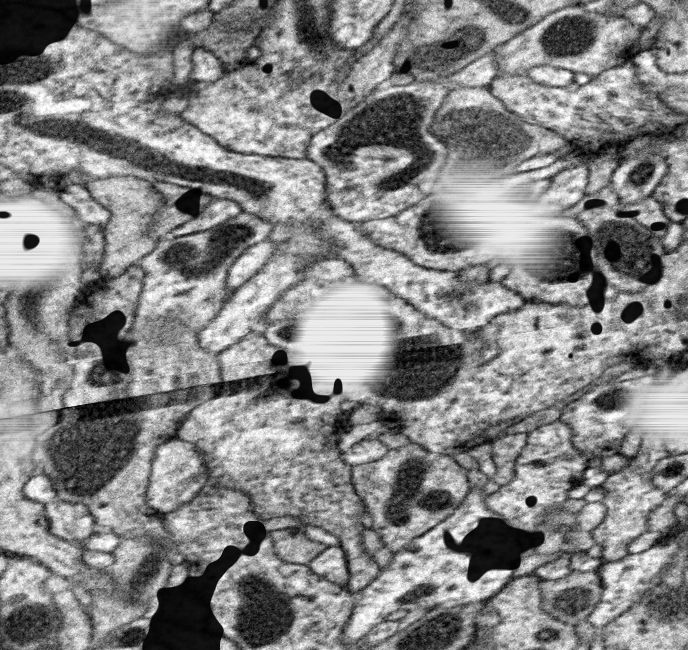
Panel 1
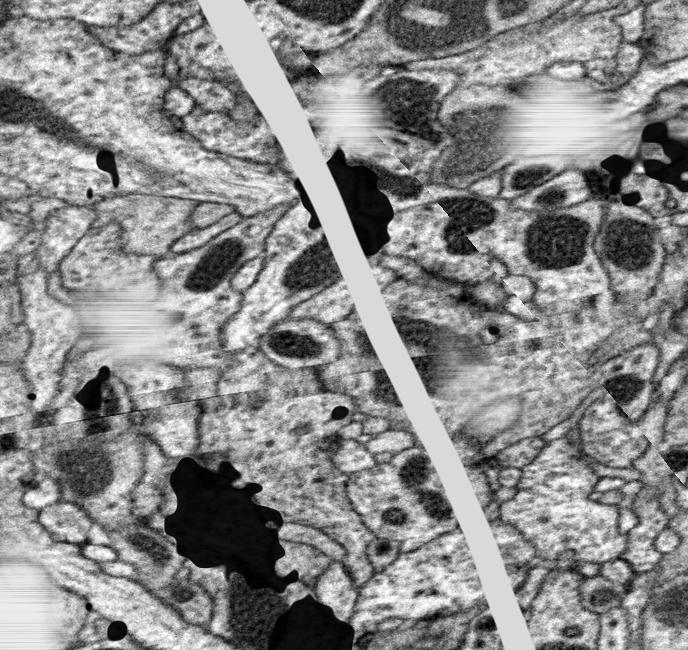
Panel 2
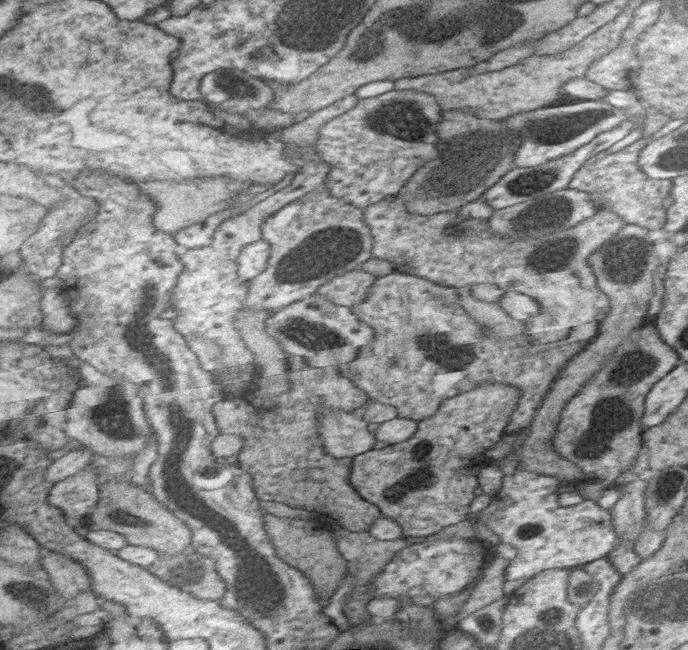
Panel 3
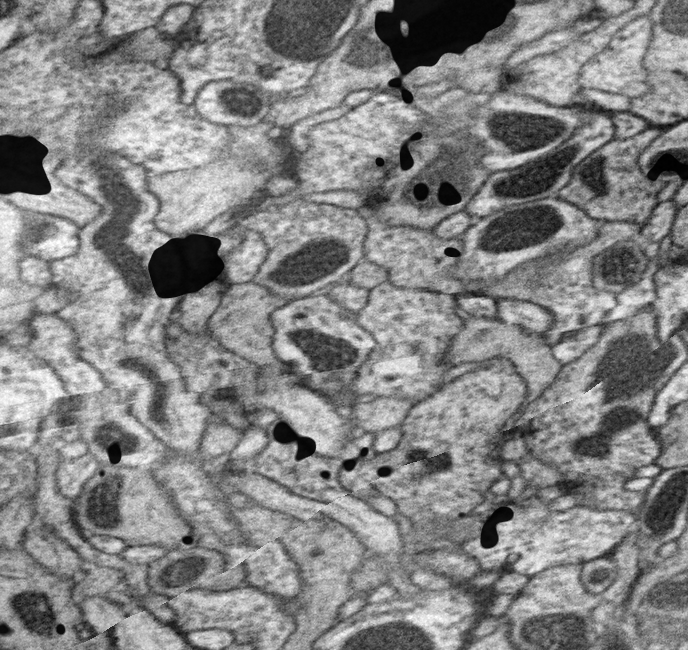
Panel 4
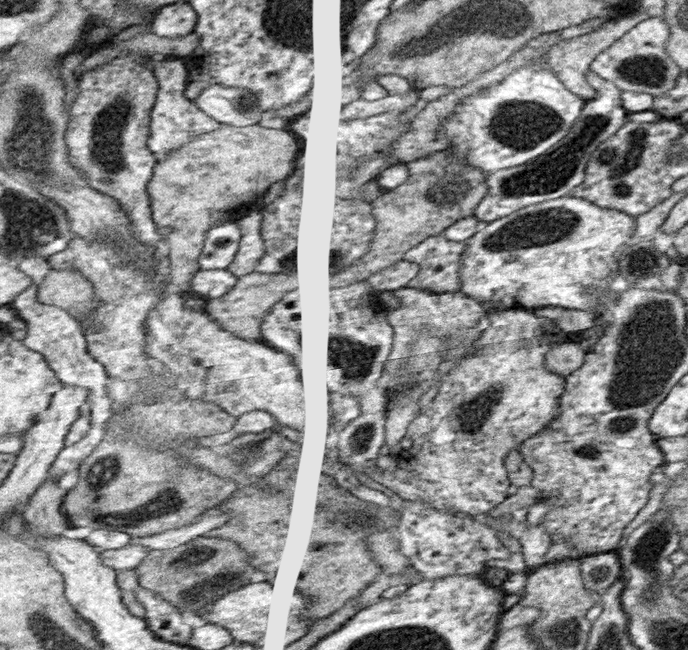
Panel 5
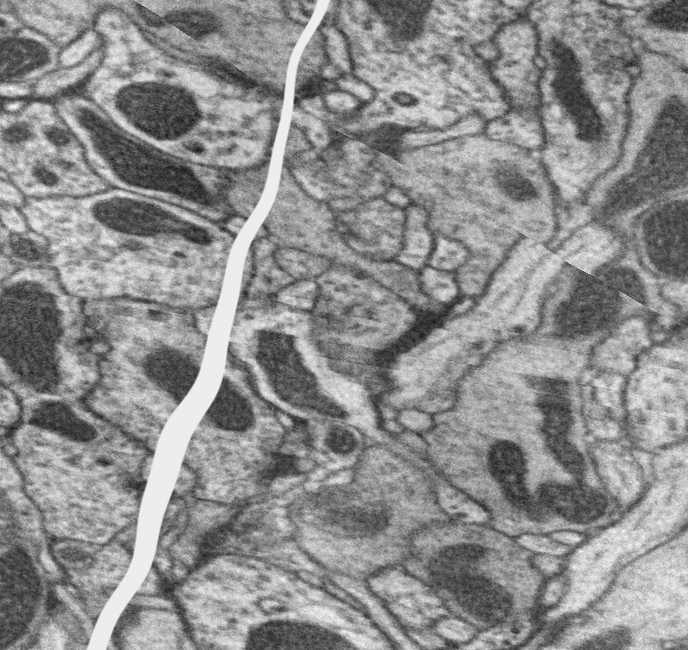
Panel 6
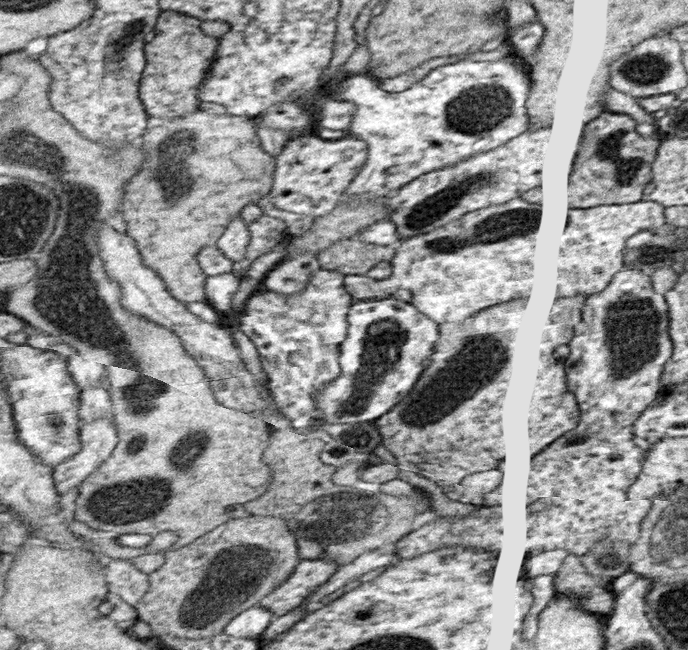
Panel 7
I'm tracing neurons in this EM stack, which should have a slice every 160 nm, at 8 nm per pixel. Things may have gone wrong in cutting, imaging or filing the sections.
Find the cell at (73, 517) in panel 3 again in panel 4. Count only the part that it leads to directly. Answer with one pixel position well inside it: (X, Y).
(73, 474)

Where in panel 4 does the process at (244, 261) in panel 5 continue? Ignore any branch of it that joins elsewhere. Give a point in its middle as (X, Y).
(242, 265)

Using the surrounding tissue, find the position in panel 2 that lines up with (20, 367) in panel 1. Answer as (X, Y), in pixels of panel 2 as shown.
(13, 382)

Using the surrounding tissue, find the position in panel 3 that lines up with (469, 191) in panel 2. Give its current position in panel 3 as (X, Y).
(464, 205)

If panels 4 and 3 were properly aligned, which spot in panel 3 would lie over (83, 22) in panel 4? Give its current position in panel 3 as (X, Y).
(92, 17)

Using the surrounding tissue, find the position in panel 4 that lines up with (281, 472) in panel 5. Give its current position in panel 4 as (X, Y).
(282, 478)

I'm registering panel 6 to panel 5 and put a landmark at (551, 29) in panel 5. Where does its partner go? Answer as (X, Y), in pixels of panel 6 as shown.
(113, 16)

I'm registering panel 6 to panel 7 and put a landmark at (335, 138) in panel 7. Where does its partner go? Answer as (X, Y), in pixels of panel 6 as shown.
(321, 136)

